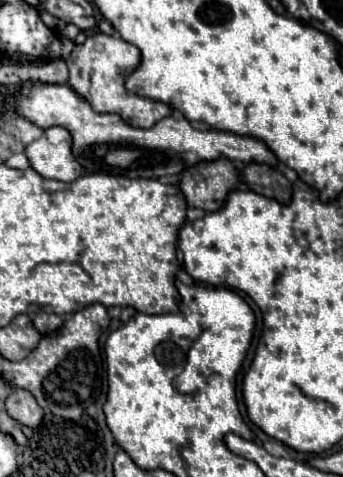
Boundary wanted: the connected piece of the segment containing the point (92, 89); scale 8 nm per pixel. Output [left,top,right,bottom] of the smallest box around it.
[66,34,172,128]

